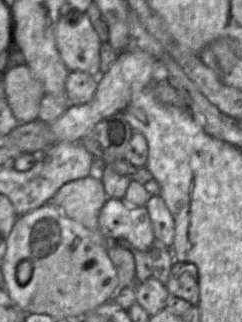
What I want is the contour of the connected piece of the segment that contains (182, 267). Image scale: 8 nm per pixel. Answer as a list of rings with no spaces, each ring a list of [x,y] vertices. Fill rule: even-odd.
[[[174,261],[165,287],[170,296],[182,298],[191,305],[197,306],[199,285],[196,266],[192,263]]]

